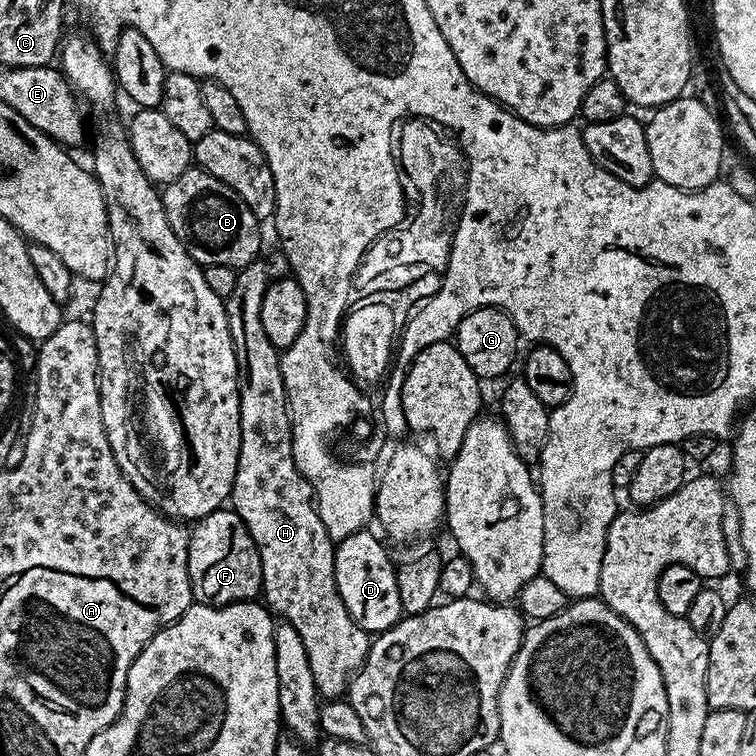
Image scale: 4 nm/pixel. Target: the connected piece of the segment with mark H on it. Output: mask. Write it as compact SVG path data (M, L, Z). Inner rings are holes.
M263 259L239 269L234 290L226 298L228 329L236 351L236 375L240 377L240 449L238 466L232 483L230 507L238 513L250 530L250 538L258 545L262 562L262 600L277 617L298 630L302 646L306 646L306 658L310 658L310 671L314 673L314 686L321 697L340 698L348 691L348 681L368 657L369 633L364 632L350 618L334 578L334 541L326 534L326 526L320 517L320 509L314 499L308 479L298 470L292 457L292 419L288 413L288 395L282 382L280 352L266 338L262 326L262 294L270 283L268 268Z

